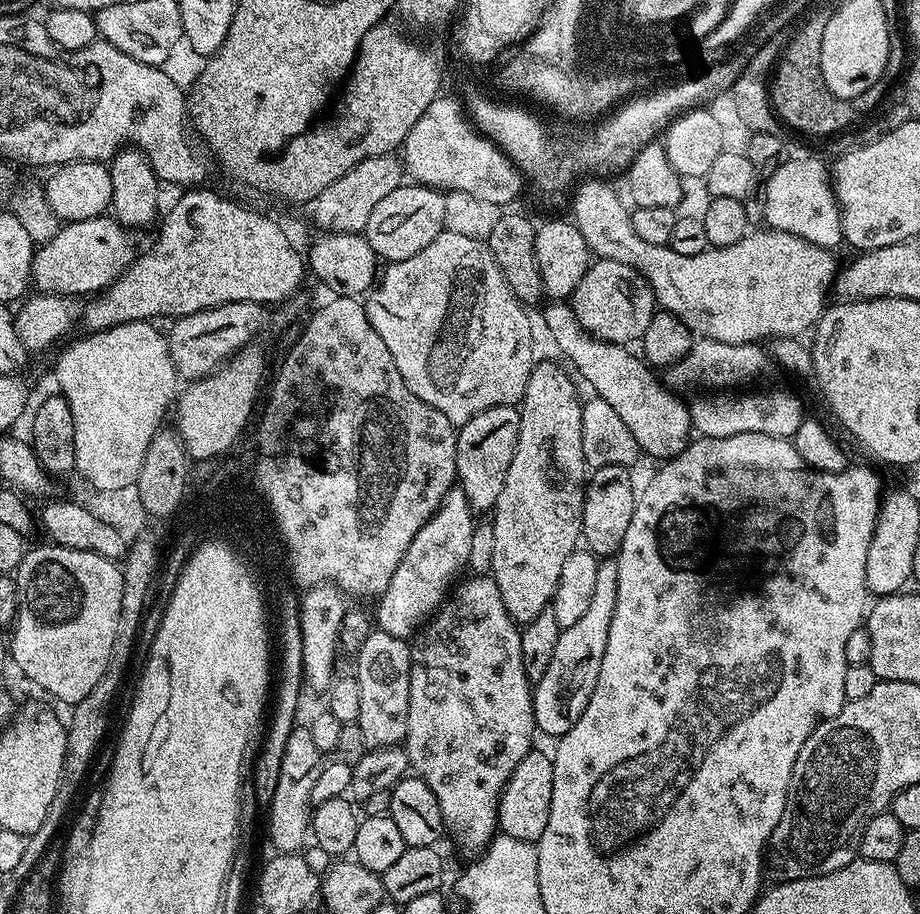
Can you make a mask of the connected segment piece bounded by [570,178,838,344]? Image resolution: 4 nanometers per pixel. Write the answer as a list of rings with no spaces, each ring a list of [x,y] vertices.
[[[588,178],[570,196],[570,216],[586,240],[589,253],[602,260],[622,262],[641,272],[656,296],[657,305],[670,315],[677,316],[697,337],[727,344],[760,344],[791,336],[800,338],[823,314],[826,307],[824,299],[828,292],[830,296],[833,291],[838,271],[838,263],[832,257],[835,256],[833,249],[814,246],[794,234],[765,227],[749,231],[742,242],[734,242],[734,246],[710,246],[702,254],[677,254],[667,244],[648,244],[638,238],[629,205],[623,199],[620,201],[608,184],[611,183],[600,178]]]

